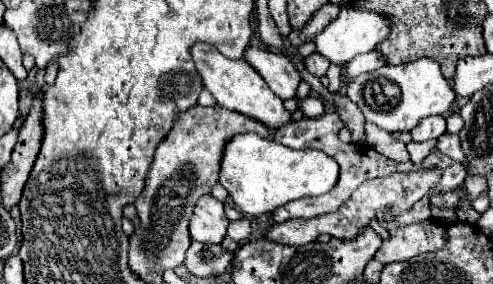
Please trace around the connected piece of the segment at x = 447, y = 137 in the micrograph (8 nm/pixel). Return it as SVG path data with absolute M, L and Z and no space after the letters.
M444 133L438 143L436 143L436 149L442 151L444 155L452 157L454 161L460 161L464 163L464 153L460 149L460 141L458 141L458 135L450 135L450 133Z

